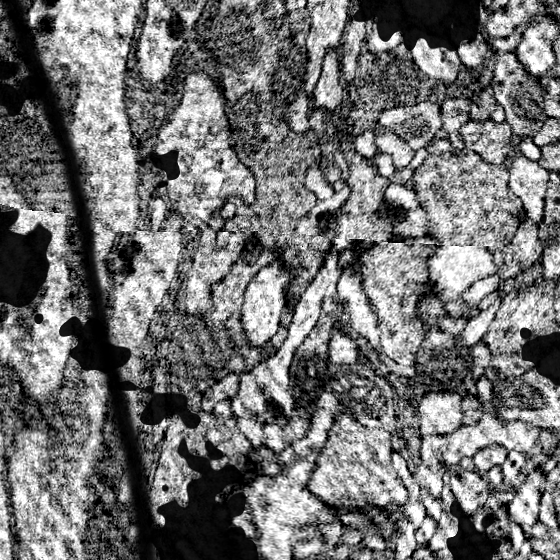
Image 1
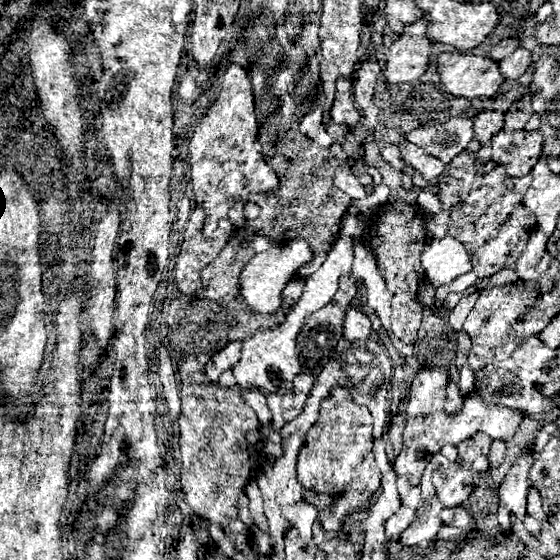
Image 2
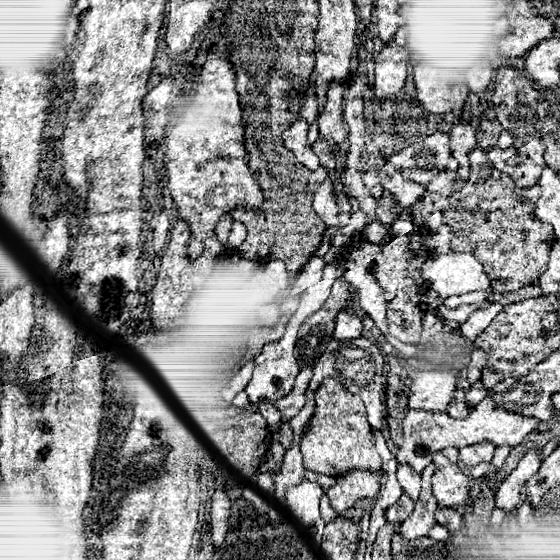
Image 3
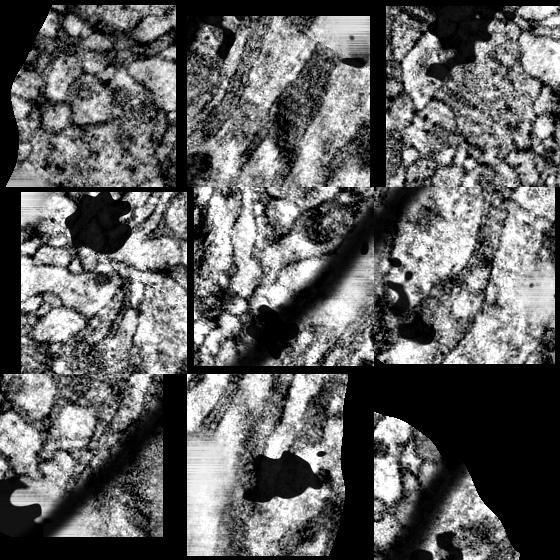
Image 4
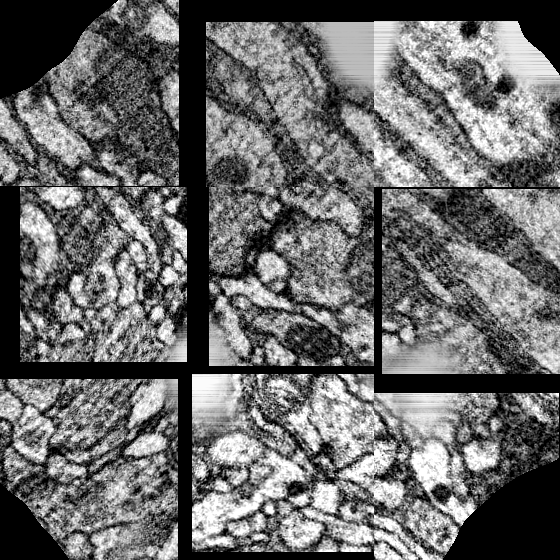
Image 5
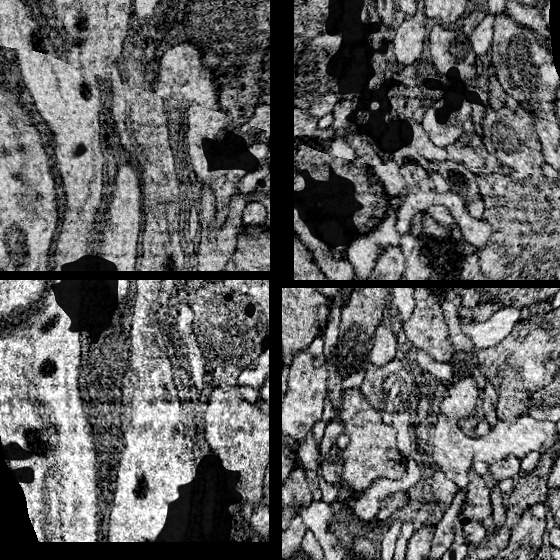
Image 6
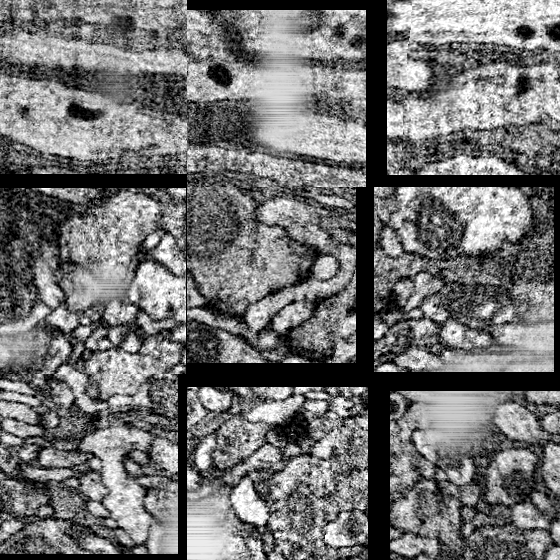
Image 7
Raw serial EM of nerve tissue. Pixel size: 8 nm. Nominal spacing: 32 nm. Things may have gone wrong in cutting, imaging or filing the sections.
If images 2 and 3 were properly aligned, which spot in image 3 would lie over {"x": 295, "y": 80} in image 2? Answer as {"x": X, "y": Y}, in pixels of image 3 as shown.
{"x": 285, "y": 81}

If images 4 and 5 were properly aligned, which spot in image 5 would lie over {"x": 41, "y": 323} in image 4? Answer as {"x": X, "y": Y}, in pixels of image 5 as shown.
{"x": 222, "y": 459}

